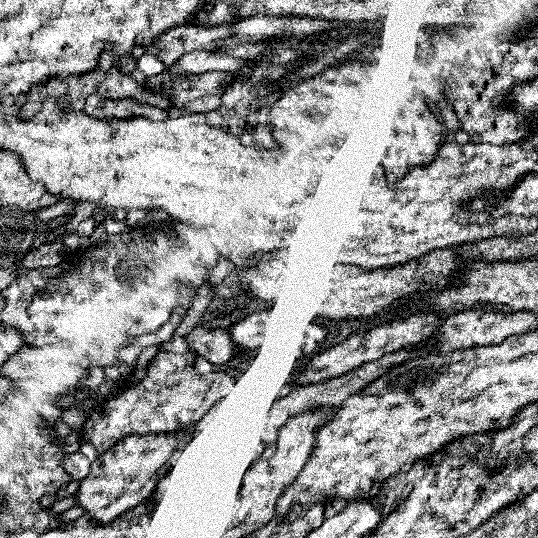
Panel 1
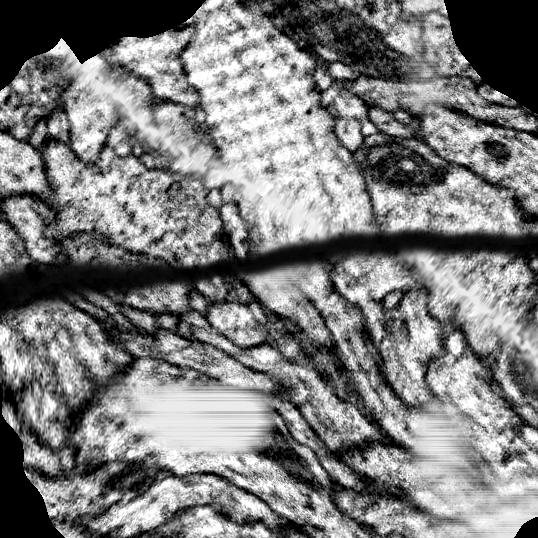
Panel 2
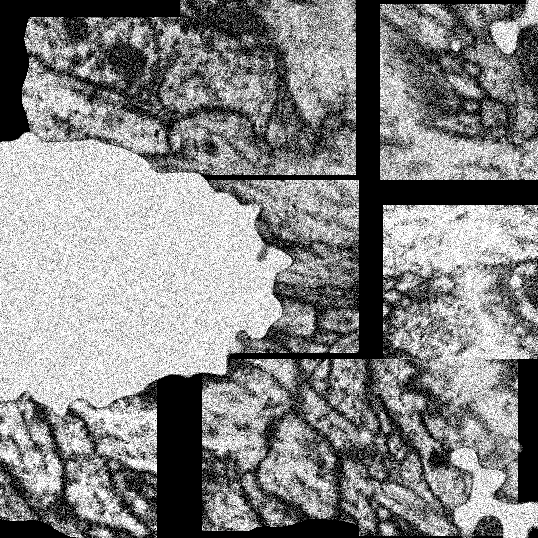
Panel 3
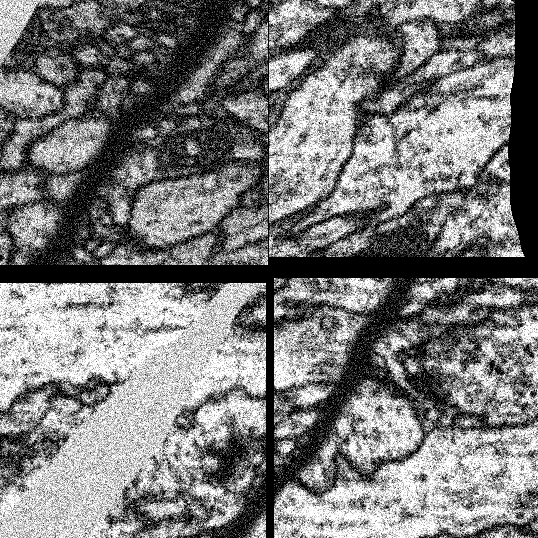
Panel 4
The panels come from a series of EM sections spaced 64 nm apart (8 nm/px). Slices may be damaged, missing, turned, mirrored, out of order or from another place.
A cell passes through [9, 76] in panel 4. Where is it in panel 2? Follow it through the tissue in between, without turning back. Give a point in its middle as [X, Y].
[86, 102]

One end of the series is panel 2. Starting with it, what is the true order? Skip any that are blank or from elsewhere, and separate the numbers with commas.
2, 3, 1, 4

